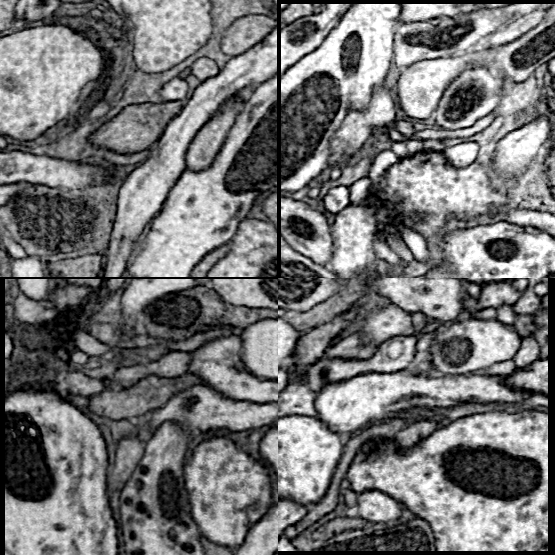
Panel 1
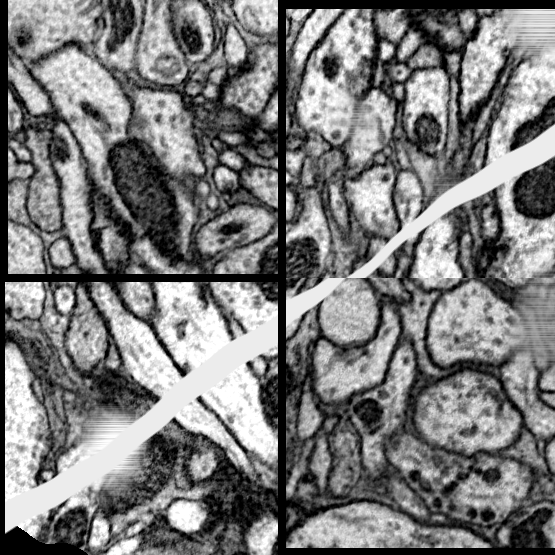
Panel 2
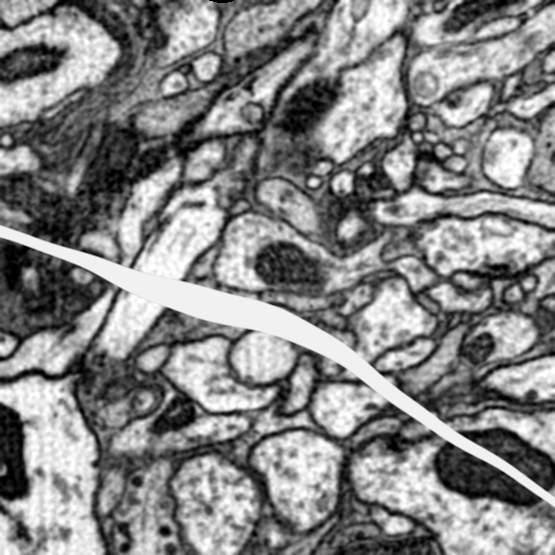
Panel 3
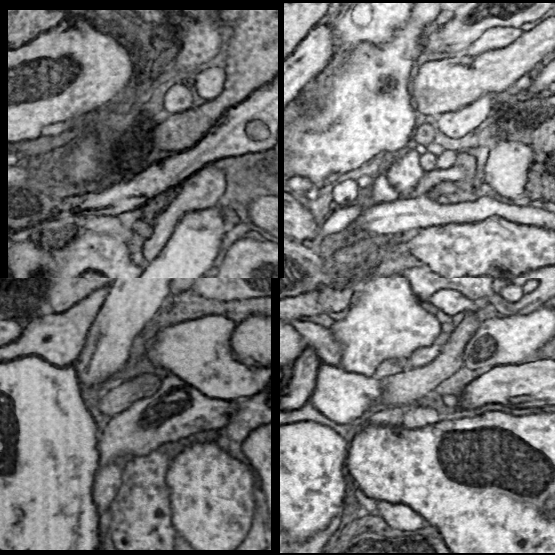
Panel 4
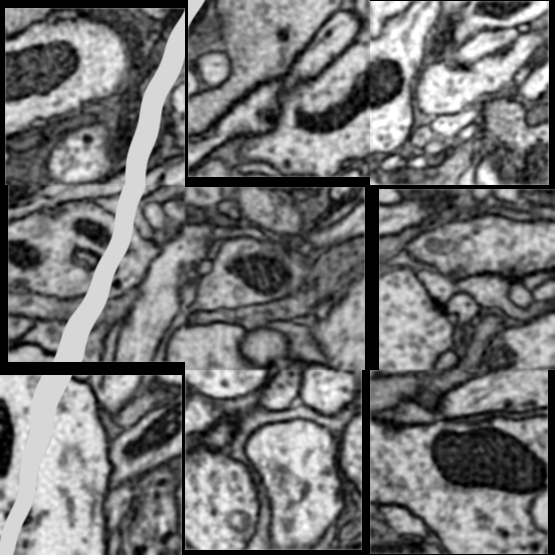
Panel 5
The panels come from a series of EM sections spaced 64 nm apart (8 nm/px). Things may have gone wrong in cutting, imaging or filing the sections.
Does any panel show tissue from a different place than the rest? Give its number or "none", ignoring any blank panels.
none

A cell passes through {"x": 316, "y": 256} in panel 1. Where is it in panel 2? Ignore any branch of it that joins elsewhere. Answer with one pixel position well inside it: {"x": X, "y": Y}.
{"x": 245, "y": 222}

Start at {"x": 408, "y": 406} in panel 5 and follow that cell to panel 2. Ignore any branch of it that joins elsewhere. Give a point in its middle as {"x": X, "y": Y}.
{"x": 491, "y": 221}

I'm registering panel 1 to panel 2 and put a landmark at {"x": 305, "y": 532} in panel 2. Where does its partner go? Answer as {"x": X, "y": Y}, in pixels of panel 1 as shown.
{"x": 51, "y": 392}

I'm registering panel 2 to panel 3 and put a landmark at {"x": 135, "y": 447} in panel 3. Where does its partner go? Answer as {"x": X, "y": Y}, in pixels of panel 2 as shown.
{"x": 384, "y": 465}

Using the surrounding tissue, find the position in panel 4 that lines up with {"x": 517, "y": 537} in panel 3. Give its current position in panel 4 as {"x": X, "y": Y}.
{"x": 520, "y": 532}

